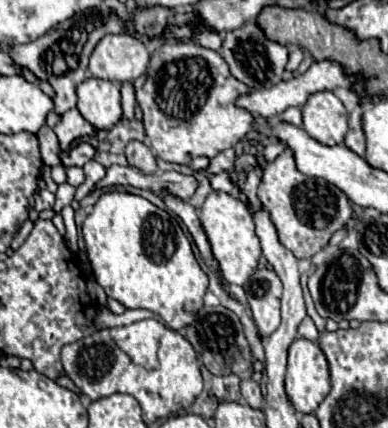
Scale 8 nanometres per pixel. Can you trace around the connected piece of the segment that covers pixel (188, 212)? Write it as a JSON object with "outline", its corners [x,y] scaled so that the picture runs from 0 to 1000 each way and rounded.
{"outline":[[[410,451],[410,456],[420,460],[425,479],[430,479],[446,498],[456,498],[456,502],[466,507],[466,516],[482,526],[482,535],[487,535],[503,572],[513,577],[513,586],[518,586],[528,600],[544,600],[544,577],[539,577],[534,554],[528,554],[528,540],[523,540],[523,530],[518,530],[518,521],[513,521],[508,493],[503,493],[487,474],[477,474],[477,470],[466,470],[466,465],[451,465],[451,460],[430,456],[430,451]]]}

